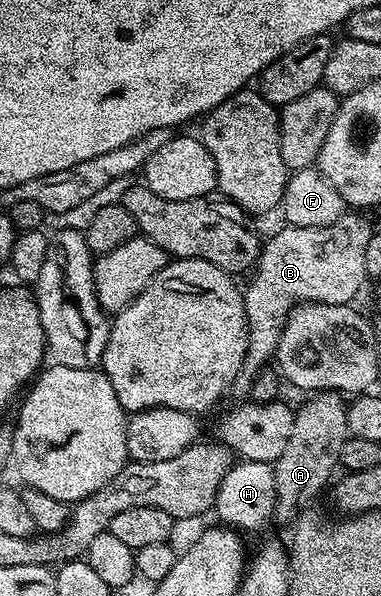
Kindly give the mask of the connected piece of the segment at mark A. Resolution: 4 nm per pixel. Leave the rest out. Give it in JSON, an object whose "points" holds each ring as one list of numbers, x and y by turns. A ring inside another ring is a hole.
{"points":[[318,390,311,396,314,396,311,400,304,401,299,408,297,406,288,446,284,446,284,454,280,454,280,458,273,463,276,478,274,520,278,522,297,520,325,490,326,483,328,488,335,479,334,468,339,467,340,449,350,435,346,417,347,401,342,401,338,397,341,395,334,390]]}

